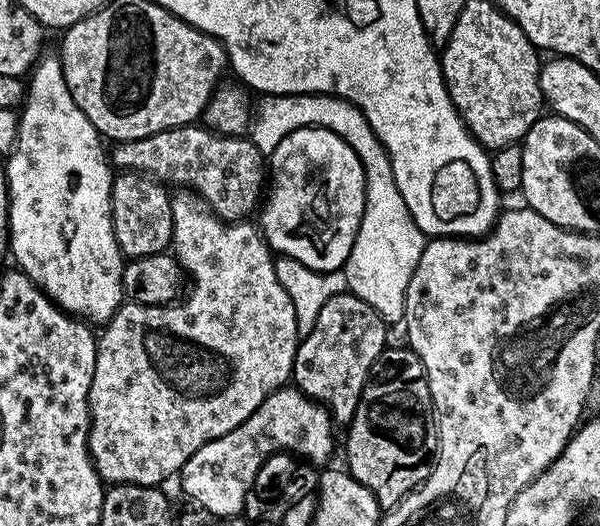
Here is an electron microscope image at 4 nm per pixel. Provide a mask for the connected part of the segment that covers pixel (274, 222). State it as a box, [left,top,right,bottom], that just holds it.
[257,128,365,271]

